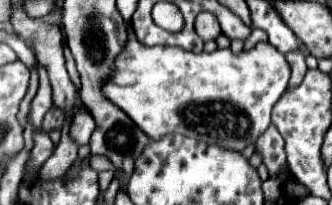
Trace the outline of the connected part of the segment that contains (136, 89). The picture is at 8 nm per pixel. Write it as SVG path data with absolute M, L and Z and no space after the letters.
M134 31L128 33L128 41L114 59L112 71L102 85L102 93L118 105L150 139L160 139L166 133L180 133L194 137L198 141L216 143L232 151L242 151L254 143L262 131L270 125L270 113L276 101L286 91L290 79L290 65L286 57L274 49L272 43L260 41L252 49L242 49L234 53L232 49L216 49L212 53L192 53L182 47L146 47L142 45Z

